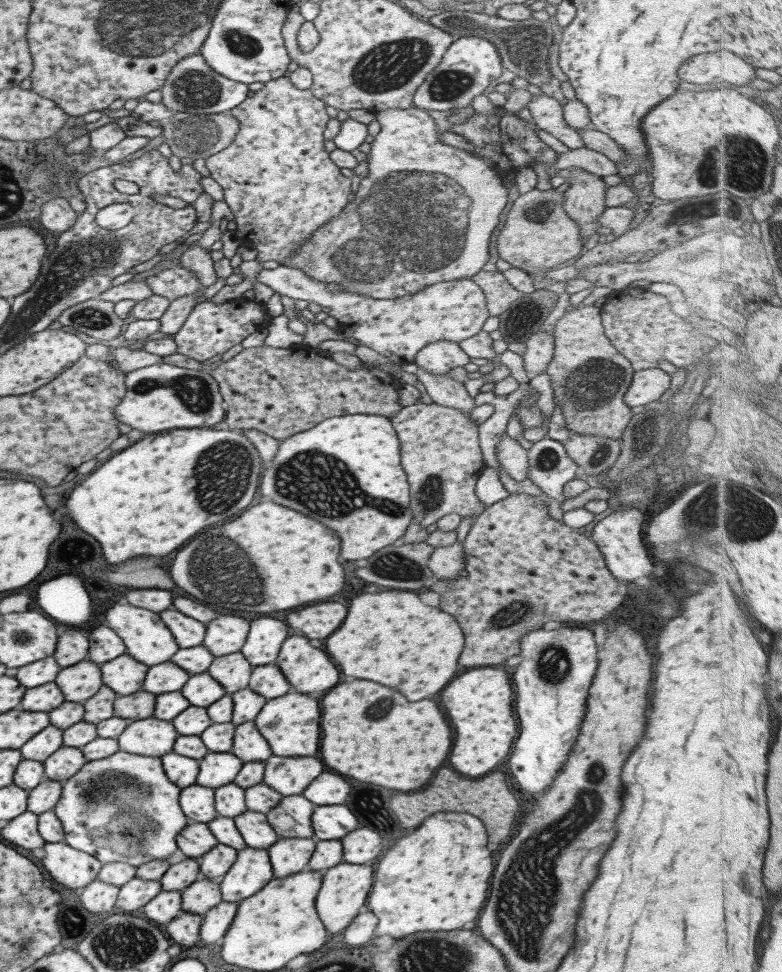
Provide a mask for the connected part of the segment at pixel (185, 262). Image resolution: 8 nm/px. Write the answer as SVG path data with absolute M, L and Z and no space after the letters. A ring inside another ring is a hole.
M192 243L181 254L179 266L195 272L200 285L208 287L217 282L217 275L215 274L213 264L211 251L202 248L198 243Z

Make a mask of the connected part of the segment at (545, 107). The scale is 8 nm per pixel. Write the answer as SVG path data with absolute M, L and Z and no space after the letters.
M544 94L532 95L528 106L532 118L538 128L545 130L560 140L569 150L586 148L579 132L576 132L563 117L563 107L552 96Z

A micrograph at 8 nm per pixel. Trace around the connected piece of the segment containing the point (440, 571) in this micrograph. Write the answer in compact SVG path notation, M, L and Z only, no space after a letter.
M456 542L448 547L434 548L429 567L437 580L456 579L460 570L465 569L464 547L462 542Z

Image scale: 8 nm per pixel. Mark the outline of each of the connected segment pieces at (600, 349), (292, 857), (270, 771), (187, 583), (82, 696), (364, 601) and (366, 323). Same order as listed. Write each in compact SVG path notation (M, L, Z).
M594 305L576 306L574 310L564 312L564 316L556 321L552 333L554 352L546 372L550 376L553 400L561 406L567 428L576 434L599 434L622 441L624 429L634 415L630 411L631 406L624 402L624 395L631 385L634 370L630 361L616 350L606 336L601 321L601 309Z
M280 837L267 848L275 878L284 878L306 870L315 849L316 838Z
M273 756L265 762L263 783L283 796L302 794L306 787L324 772L316 758Z
M264 502L244 510L228 524L200 534L184 546L170 566L170 576L178 588L208 607L216 606L219 612L223 612L224 608L242 612L280 612L324 600L340 592L344 586L344 570L336 560L338 554L340 538L330 528L280 504Z
M85 658L60 669L55 683L66 701L85 703L103 685L100 665Z
M404 590L356 596L348 606L348 616L342 626L326 640L326 652L336 662L342 674L390 686L404 694L410 702L418 702L422 698L438 694L454 678L462 648L464 636L456 618L440 612L438 608L426 606L414 592Z
M280 264L274 269L262 267L255 281L294 301L306 300L330 308L328 314L336 318L351 339L359 339L360 346L372 348L393 363L414 362L419 350L437 340L459 343L470 338L483 330L484 323L490 317L483 290L468 278L458 282L440 282L403 297L375 299L350 291L334 292L328 289L326 283L316 282L304 273L303 270Z

